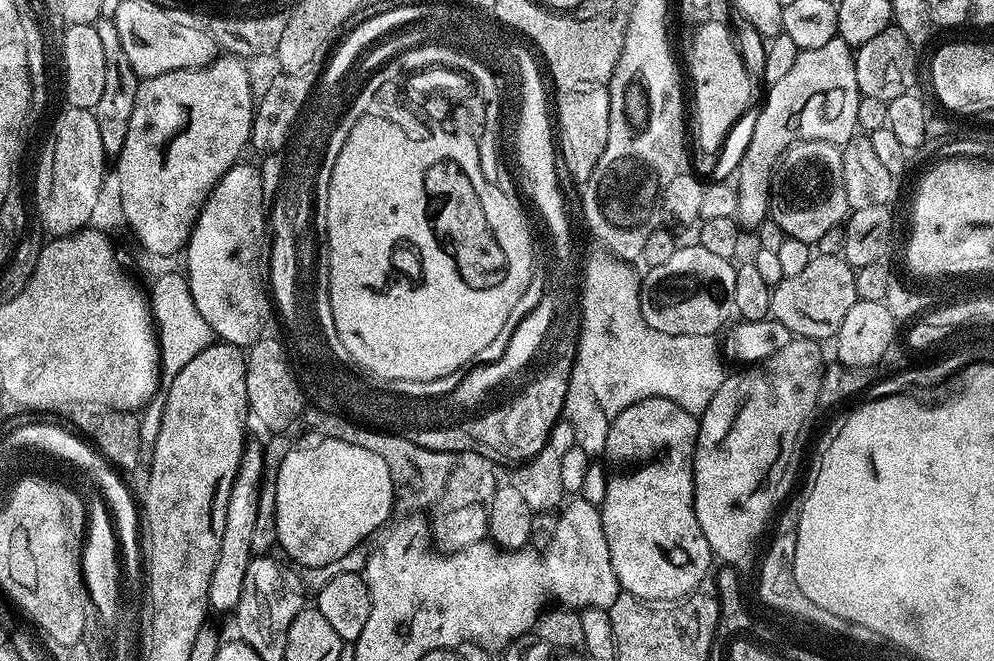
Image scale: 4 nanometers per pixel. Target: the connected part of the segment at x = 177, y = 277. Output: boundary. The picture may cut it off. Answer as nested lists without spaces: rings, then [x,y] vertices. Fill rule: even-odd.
[[[179,271],[156,278],[150,288],[153,319],[158,333],[158,347],[161,359],[161,381],[169,384],[190,362],[214,342],[214,333],[189,292],[187,277]]]

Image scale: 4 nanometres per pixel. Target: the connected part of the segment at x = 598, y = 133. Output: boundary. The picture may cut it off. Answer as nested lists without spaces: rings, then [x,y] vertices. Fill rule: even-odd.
[[[607,87],[584,88],[581,92],[565,91],[560,105],[554,108],[554,116],[560,119],[560,136],[558,132],[558,156],[562,168],[569,172],[580,186],[588,183],[598,158],[606,150],[607,131],[610,130],[610,98]],[[564,159],[564,160],[563,160]]]

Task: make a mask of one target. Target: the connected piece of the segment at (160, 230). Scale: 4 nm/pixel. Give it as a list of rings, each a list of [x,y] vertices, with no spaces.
[[[231,54],[221,55],[212,61],[207,68],[187,68],[174,70],[170,74],[158,74],[141,79],[138,86],[138,98],[134,98],[134,114],[130,114],[130,130],[126,134],[126,142],[122,146],[119,156],[115,157],[116,180],[120,183],[120,208],[124,211],[124,220],[128,223],[130,231],[136,235],[136,240],[141,244],[143,251],[150,255],[177,255],[187,245],[192,236],[192,228],[208,201],[208,196],[216,189],[216,183],[228,173],[241,159],[240,151],[250,144],[252,134],[252,114],[254,111],[254,92],[252,84],[248,81],[248,72],[243,68],[241,61]]]

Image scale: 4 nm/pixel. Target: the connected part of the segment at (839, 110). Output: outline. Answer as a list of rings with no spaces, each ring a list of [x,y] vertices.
[[[837,38],[814,50],[800,51],[798,58],[794,58],[793,68],[767,91],[768,101],[758,111],[754,134],[734,173],[735,217],[744,230],[756,230],[769,219],[774,173],[793,144],[806,140],[836,144],[849,140],[858,132],[856,119],[861,94],[856,77],[856,57],[845,40]]]

